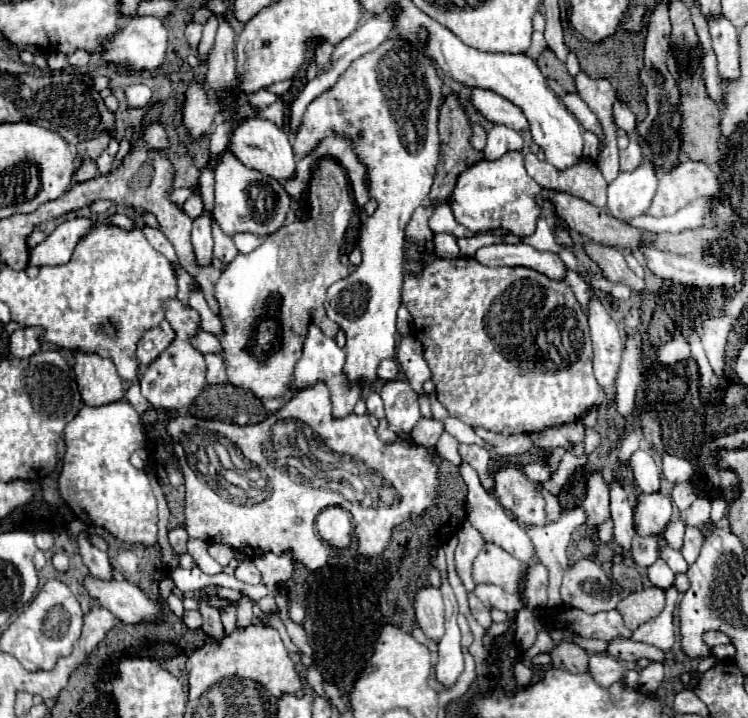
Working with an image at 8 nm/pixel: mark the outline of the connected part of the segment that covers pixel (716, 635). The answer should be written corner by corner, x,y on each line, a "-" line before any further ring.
706,632
706,634
704,634
704,642
706,642
708,646
730,644
730,636
726,636
724,632

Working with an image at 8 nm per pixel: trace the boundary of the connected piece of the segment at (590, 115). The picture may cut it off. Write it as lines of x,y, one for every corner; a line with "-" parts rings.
564,94
560,98
564,102
564,106
580,120
580,124
584,126
584,130
596,132
596,136
602,140
602,132
600,132
600,122
596,120
594,112
588,108
588,104
584,104
584,100
578,94

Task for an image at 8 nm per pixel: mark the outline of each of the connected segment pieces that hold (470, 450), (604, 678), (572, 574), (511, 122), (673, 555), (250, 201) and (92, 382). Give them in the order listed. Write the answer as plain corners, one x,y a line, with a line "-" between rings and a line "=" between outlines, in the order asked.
460,444
460,456
464,460
468,460
468,464
472,464
480,476
480,482
484,484
486,490
490,490
494,486
494,478
488,476
488,462
490,462
490,452
482,446
466,446
=
592,654
588,660
588,666
590,666
590,674
602,686
610,686
618,682
626,672
624,664
620,664
618,660
612,660
612,656
608,654
=
582,558
568,568
560,588
562,602
584,612
602,612
616,608
620,590
600,562
=
472,88
472,102
494,124
504,124
512,130
528,130
528,120
524,112
504,96
492,90
=
664,548
664,550
662,550
662,556
664,556
664,560
668,562
668,566
672,568
674,574
686,574
688,564
686,564
686,560
682,558
682,554
680,554
678,550
674,550
674,548
=
230,150
222,154
222,160
214,172
216,172
214,218
228,236
234,236
236,232
252,232
258,236
268,236
284,224
284,218
292,202
288,200
288,194
284,192
278,180
244,166
=
74,352
74,372
82,400
92,406
110,404
124,398
124,384
114,362
98,354

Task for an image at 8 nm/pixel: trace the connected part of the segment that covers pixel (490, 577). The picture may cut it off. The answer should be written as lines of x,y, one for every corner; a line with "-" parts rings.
484,544
480,554
474,560
472,570
474,582
490,582
502,586
506,592
516,592
520,586
522,576
522,562
516,560
512,554
504,552
496,544

